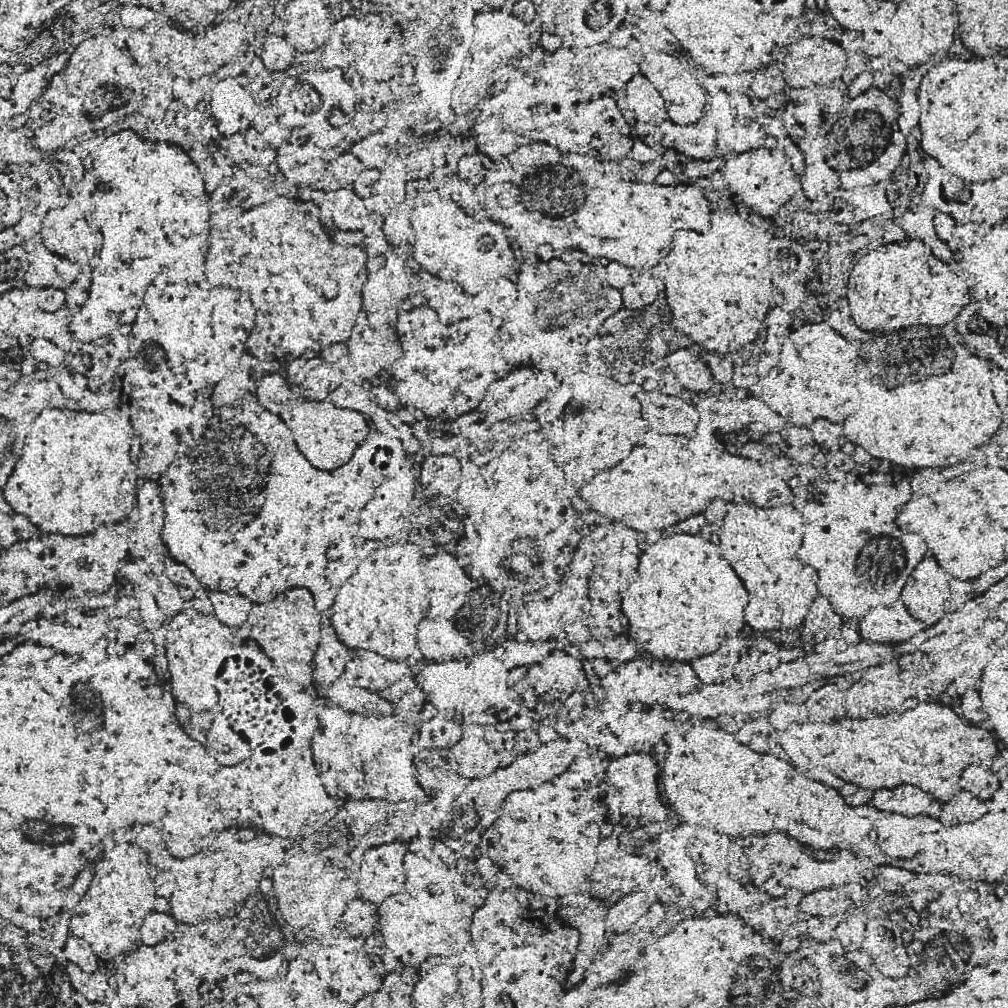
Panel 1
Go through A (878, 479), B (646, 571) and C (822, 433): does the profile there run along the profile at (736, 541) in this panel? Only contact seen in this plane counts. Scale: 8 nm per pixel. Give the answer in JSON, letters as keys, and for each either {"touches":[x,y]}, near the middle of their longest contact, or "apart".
{"A":{"touches":[797,555]},"B":{"touches":[737,578]},"C":"apart"}

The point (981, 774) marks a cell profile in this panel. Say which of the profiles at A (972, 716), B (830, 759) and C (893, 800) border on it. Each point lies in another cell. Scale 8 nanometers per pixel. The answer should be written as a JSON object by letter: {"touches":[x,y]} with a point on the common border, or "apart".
{"A":"apart","B":{"touches":[965,768]},"C":"apart"}

